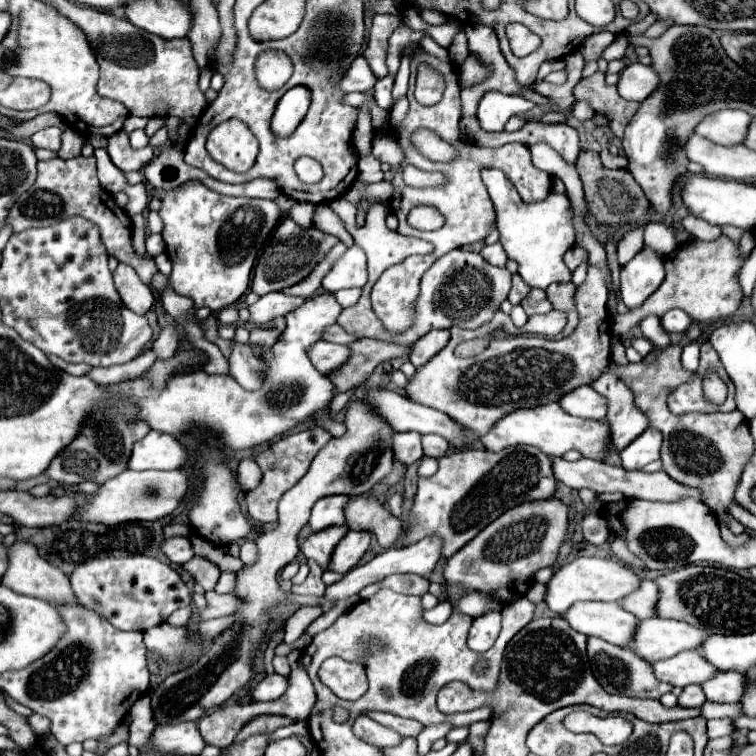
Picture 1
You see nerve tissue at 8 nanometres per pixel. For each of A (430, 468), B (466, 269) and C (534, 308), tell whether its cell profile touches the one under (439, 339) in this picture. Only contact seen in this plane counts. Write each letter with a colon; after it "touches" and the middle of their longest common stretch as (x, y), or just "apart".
A: apart
B: touches (428, 333)
C: apart

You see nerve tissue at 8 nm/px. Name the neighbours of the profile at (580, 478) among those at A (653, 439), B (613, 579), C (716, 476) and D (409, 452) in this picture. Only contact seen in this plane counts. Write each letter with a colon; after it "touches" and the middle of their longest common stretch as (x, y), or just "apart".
A: touches (629, 469)
B: apart
C: touches (684, 484)
D: apart

